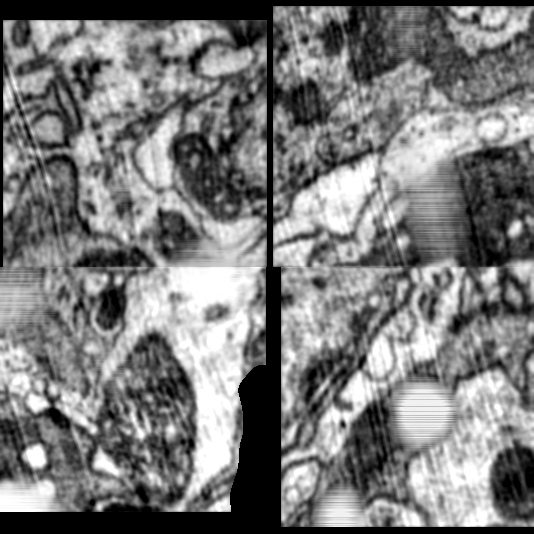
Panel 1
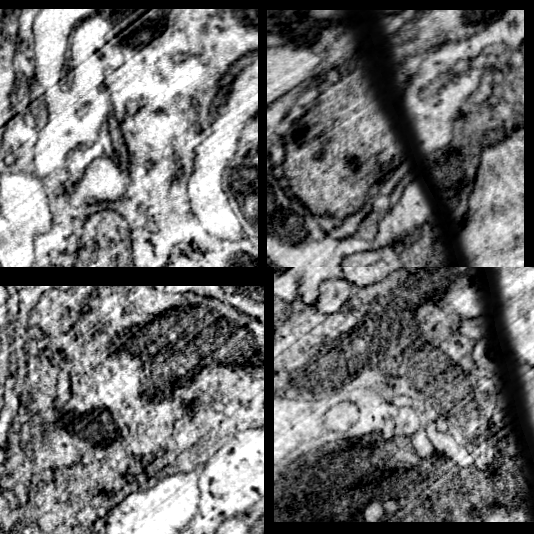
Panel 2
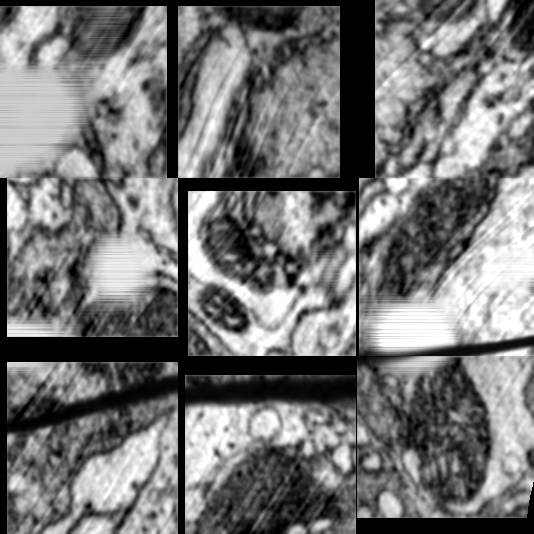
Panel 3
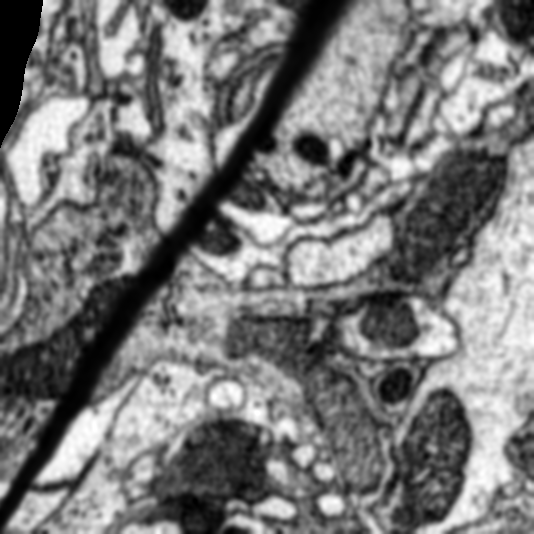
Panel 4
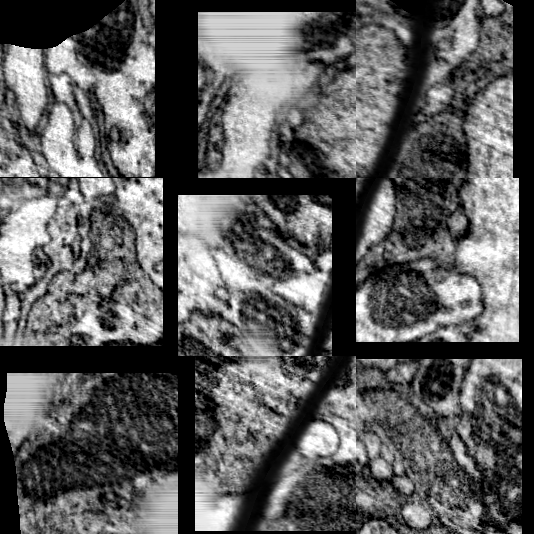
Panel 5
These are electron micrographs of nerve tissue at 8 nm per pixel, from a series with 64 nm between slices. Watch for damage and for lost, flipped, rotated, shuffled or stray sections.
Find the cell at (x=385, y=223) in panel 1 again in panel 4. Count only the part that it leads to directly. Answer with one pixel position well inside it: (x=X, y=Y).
(x=144, y=471)

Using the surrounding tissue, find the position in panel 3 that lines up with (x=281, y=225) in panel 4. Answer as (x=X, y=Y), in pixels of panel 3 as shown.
(x=284, y=297)

